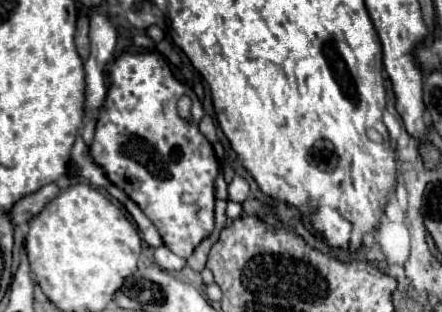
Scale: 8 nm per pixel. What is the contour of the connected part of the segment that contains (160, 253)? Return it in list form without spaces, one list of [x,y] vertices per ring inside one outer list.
[[[164,245],[156,249],[154,259],[156,259],[156,263],[158,263],[162,269],[166,269],[166,271],[182,271],[182,269],[188,267],[188,265],[186,265],[186,259],[174,255],[174,253],[172,253],[168,247],[164,247]]]

